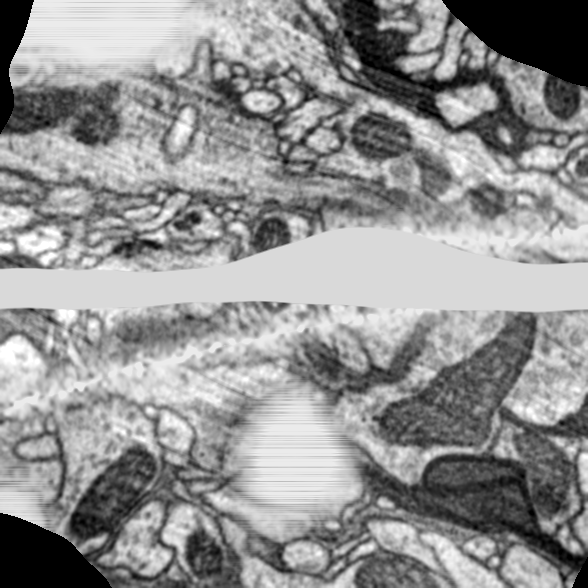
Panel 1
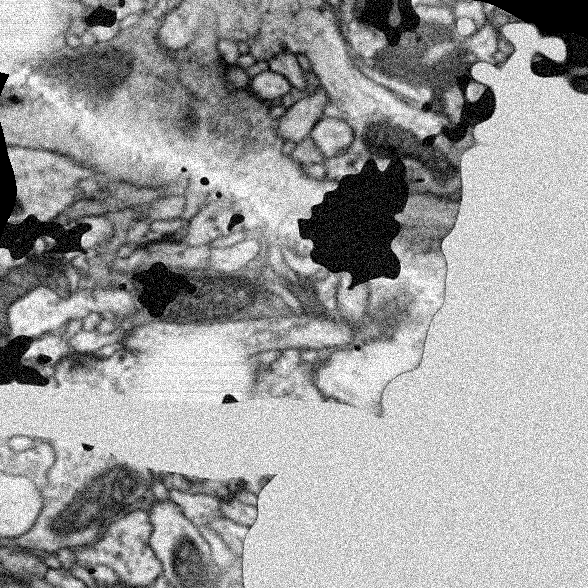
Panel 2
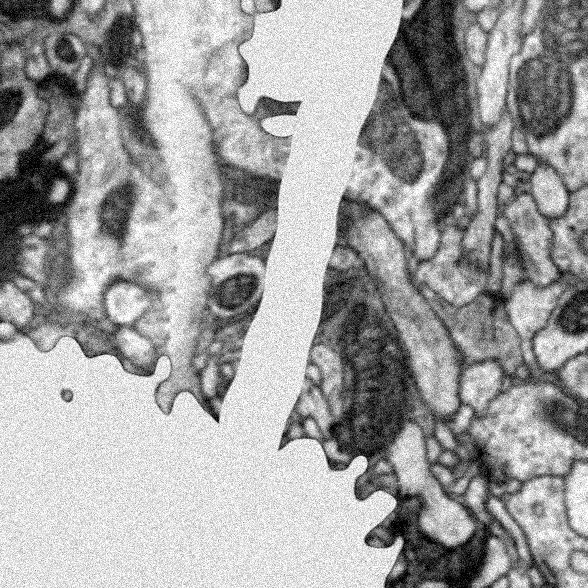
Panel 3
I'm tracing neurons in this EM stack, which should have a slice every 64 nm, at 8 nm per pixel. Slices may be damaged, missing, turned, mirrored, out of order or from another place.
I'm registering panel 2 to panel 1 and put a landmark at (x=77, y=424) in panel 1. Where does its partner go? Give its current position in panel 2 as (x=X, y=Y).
(x=77, y=373)

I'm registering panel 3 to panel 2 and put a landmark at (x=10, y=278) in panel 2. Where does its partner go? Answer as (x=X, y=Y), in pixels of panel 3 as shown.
(x=418, y=562)

